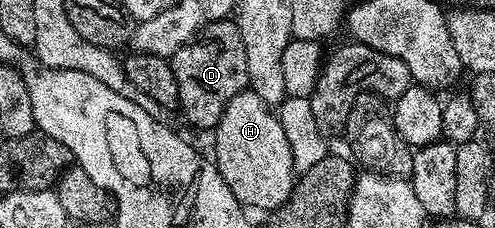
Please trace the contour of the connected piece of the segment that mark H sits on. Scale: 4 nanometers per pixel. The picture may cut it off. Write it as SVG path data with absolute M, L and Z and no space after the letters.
M251 87L234 95L234 99L226 103L226 111L222 111L222 119L216 124L214 136L214 164L222 179L226 179L226 187L234 191L241 205L249 210L271 211L286 203L298 176L294 155L291 154L291 144L286 139L286 132L283 131L277 114L262 103L258 95L254 95Z

